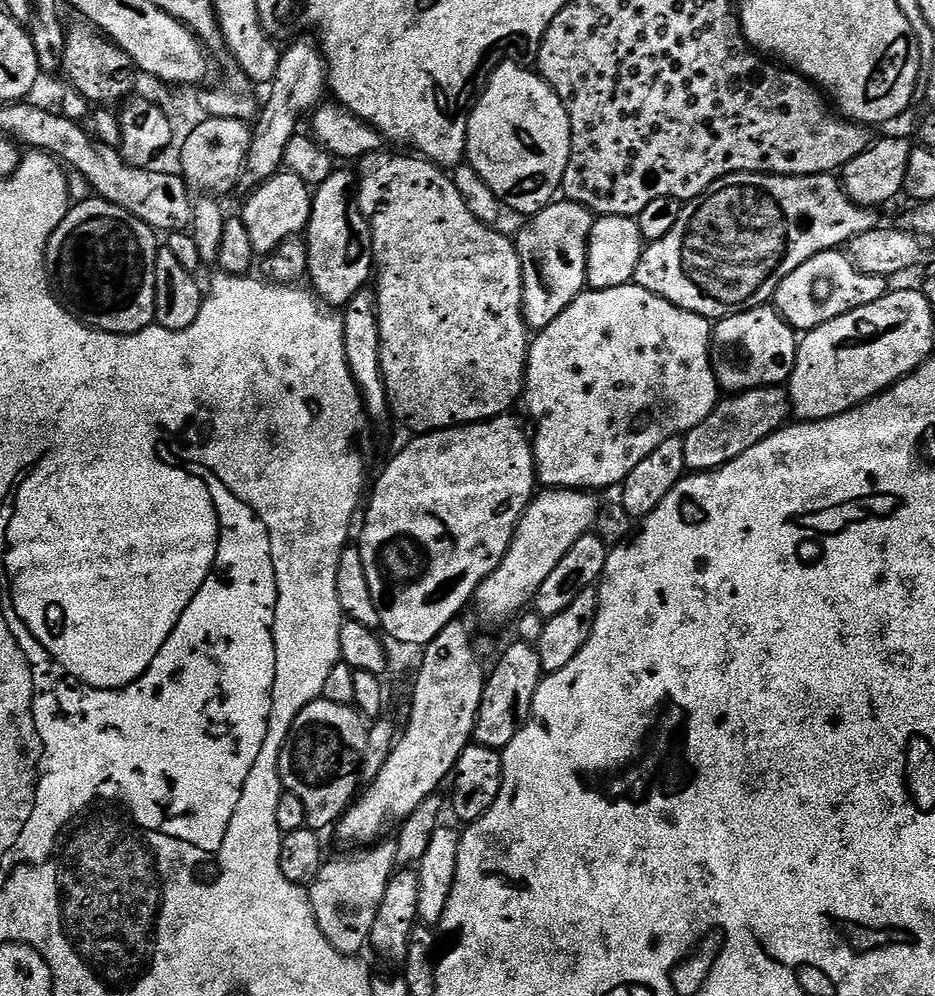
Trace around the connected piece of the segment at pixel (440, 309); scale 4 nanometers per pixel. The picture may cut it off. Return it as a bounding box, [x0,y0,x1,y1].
[358,150,530,434]

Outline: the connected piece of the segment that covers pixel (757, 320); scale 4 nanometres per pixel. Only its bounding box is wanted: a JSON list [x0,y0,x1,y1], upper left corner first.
[712,307,798,394]

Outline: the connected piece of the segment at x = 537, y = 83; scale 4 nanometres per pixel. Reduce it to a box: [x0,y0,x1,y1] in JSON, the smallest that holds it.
[466,62,572,218]

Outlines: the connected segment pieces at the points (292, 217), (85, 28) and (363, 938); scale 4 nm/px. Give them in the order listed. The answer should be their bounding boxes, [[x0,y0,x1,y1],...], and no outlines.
[[242,170,313,257],[62,18,138,106],[307,842,397,957]]

